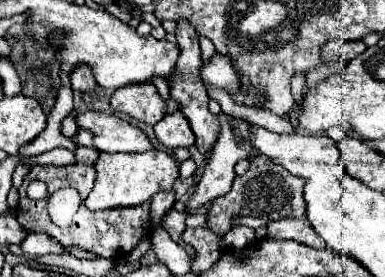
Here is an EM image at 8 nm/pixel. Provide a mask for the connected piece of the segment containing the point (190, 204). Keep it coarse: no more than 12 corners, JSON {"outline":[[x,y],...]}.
{"outline":[[220,114],[220,138],[186,214],[228,194],[234,164],[252,146],[234,142],[230,116]]}

